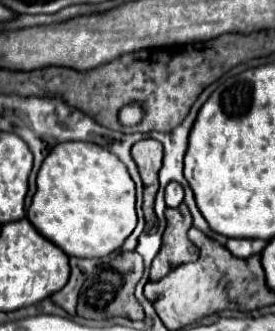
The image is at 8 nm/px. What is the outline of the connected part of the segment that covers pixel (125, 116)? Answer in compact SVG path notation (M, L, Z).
M137 102L133 104L129 104L123 107L121 110L121 116L119 116L119 120L123 122L123 124L129 124L129 126L137 125L143 118L143 108Z

